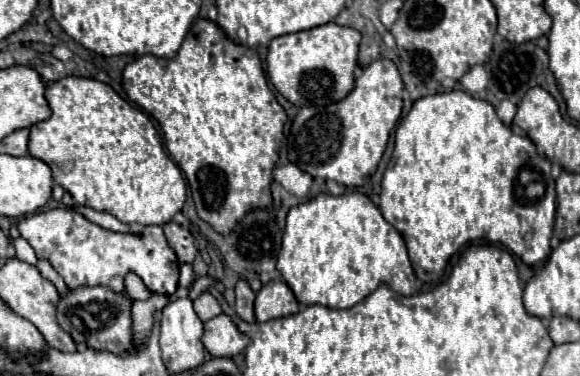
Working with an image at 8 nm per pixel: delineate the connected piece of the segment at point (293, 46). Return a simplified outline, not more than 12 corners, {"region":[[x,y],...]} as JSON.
{"region":[[359,31],[275,37],[267,75],[299,109],[353,91]]}

